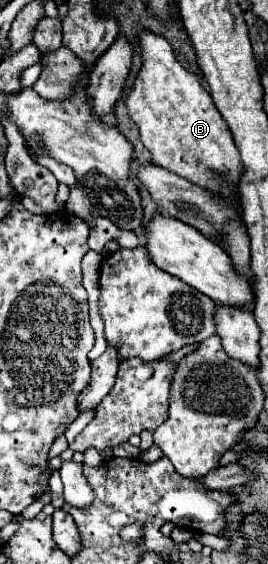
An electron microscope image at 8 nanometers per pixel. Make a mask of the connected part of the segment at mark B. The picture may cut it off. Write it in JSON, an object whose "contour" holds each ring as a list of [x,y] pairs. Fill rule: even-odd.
{"contour":[[[141,29],[141,31],[139,31],[139,35],[137,35],[137,45],[139,45],[139,51],[141,51],[141,69],[139,69],[139,73],[137,73],[137,77],[135,77],[135,83],[133,83],[133,87],[131,87],[131,91],[129,91],[129,95],[127,95],[127,99],[125,99],[125,107],[127,107],[127,113],[129,113],[131,121],[139,127],[141,141],[143,141],[143,145],[151,151],[153,163],[157,163],[157,165],[161,165],[161,167],[165,167],[165,169],[169,169],[169,171],[177,173],[179,177],[185,177],[187,181],[191,181],[191,183],[195,183],[195,185],[199,185],[199,187],[203,187],[203,189],[209,189],[209,191],[219,191],[219,193],[227,195],[229,187],[237,187],[237,183],[239,183],[239,175],[241,175],[241,171],[243,171],[243,165],[241,165],[241,159],[239,159],[237,147],[235,147],[235,143],[233,143],[231,131],[227,129],[227,123],[223,121],[221,113],[215,109],[215,103],[213,103],[211,95],[209,95],[209,93],[207,93],[207,89],[199,83],[199,79],[197,79],[193,73],[189,73],[189,71],[187,71],[187,69],[185,69],[185,67],[183,67],[183,65],[175,59],[173,49],[171,49],[171,45],[169,45],[169,41],[167,41],[165,37],[155,35],[155,33],[151,33],[149,29]],[[219,173],[223,173],[223,175],[227,177],[227,185],[229,185],[229,187],[227,187],[227,185],[221,185],[221,183],[217,181],[217,175],[219,175]]]}

